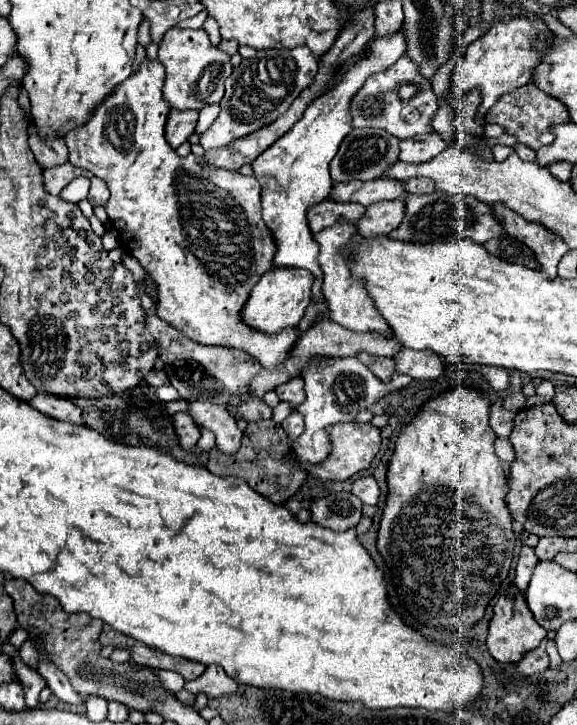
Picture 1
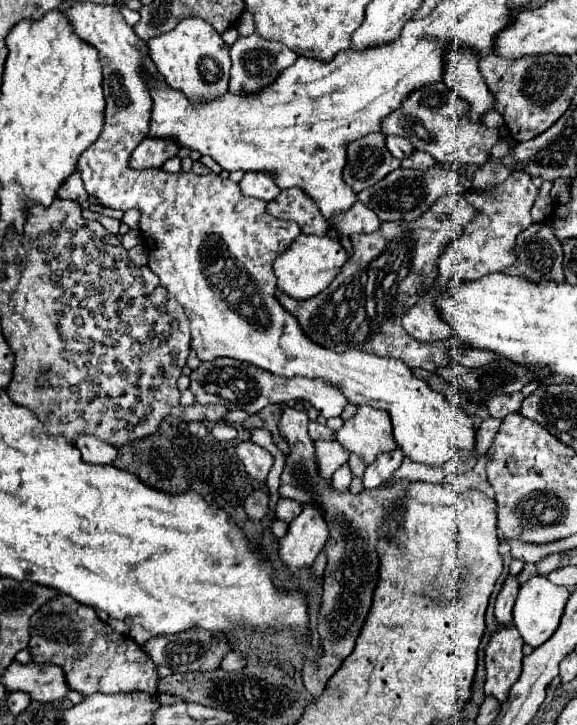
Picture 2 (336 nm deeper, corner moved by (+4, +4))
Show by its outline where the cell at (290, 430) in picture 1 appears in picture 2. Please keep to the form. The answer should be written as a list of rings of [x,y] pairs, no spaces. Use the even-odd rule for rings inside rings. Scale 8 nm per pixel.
[[[310,422],[310,438],[312,440],[334,440],[336,434],[334,430],[330,430],[326,424],[320,424],[320,422]]]

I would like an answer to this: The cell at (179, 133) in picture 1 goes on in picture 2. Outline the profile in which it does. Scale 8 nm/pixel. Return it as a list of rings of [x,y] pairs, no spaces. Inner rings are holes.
[[[144,138],[138,148],[132,152],[128,166],[134,170],[160,168],[166,160],[178,154],[178,146],[174,142],[158,142],[158,138]]]

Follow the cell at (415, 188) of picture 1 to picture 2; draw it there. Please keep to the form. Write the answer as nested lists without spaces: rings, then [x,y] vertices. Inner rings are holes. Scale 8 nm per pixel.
[[[414,150],[408,158],[402,160],[404,168],[416,168],[416,170],[426,170],[430,166],[434,166],[434,158],[430,158],[430,154],[422,152],[422,150]]]

